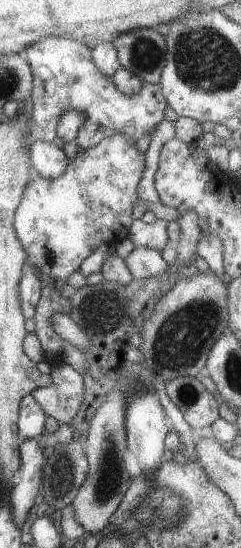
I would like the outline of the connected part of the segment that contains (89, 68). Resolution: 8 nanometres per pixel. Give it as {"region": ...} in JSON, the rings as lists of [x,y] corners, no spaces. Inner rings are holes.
{"region":[[[45,37],[31,43],[24,51],[32,76],[28,97],[33,110],[28,132],[24,135],[28,146],[33,141],[55,142],[59,115],[70,110],[76,110],[83,116],[74,138],[77,148],[83,150],[114,134],[125,135],[135,142],[142,136],[151,138],[155,127],[163,120],[166,100],[159,83],[143,83],[141,90],[131,96],[119,92],[112,83],[112,77],[96,69],[90,49],[79,41],[65,37]]]}

